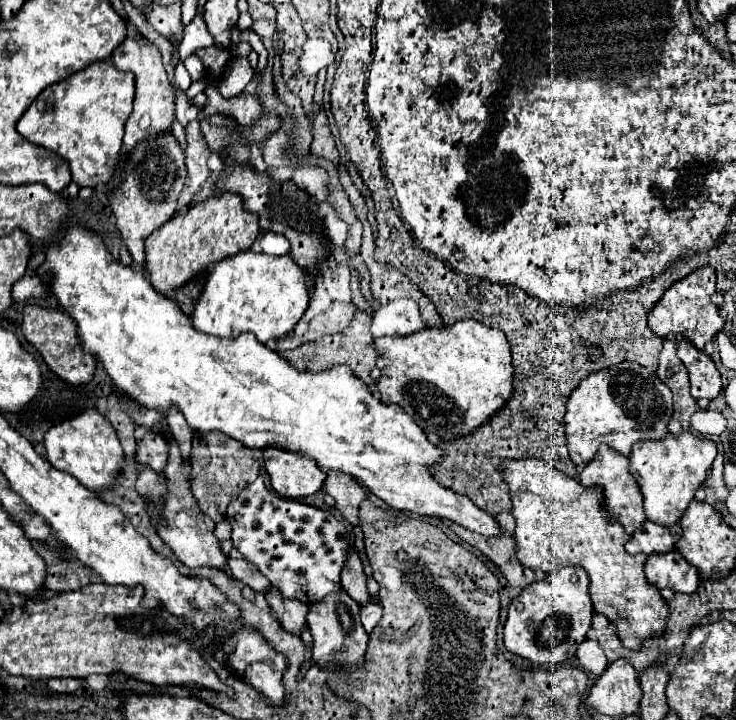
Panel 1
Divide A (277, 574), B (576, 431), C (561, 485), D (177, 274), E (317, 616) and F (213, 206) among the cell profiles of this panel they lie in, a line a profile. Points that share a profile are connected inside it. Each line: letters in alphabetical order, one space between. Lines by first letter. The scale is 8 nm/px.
A
B
C
D F
E

